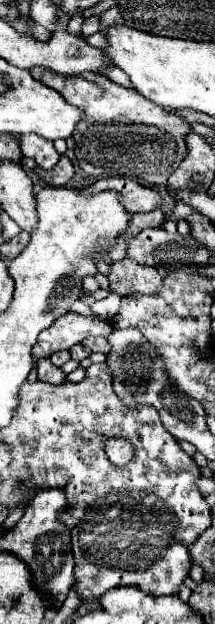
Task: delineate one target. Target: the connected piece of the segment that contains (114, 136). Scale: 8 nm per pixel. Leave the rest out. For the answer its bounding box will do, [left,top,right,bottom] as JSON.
[31,66,191,186]

